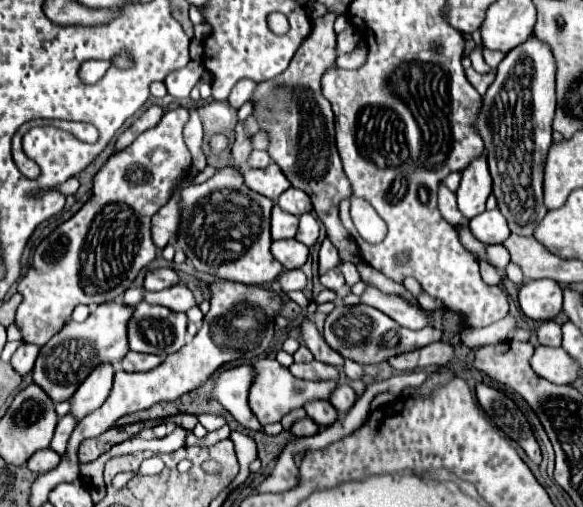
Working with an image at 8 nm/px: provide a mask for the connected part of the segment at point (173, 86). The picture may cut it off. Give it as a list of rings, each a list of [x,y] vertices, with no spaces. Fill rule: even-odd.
[[[190,60],[184,68],[170,72],[164,80],[168,94],[174,98],[188,98],[190,90],[200,82],[202,72],[204,72],[204,64],[200,60]]]

